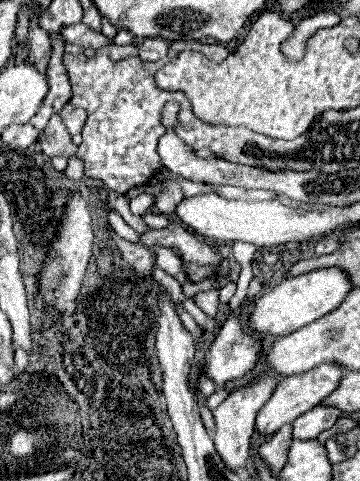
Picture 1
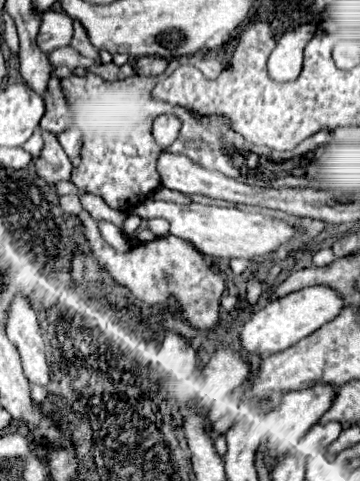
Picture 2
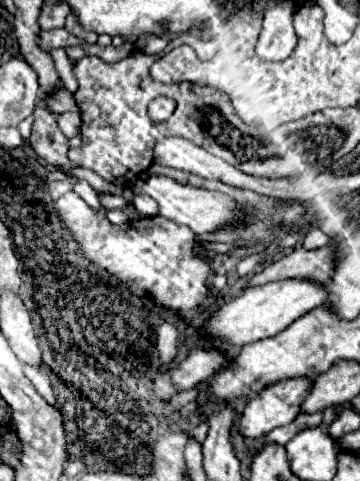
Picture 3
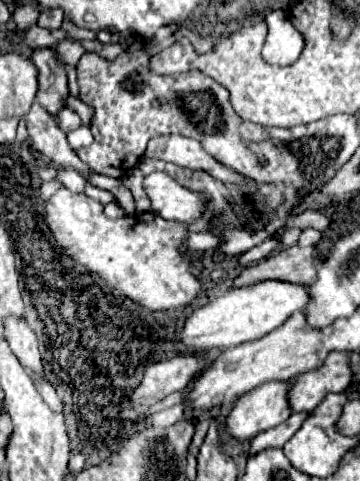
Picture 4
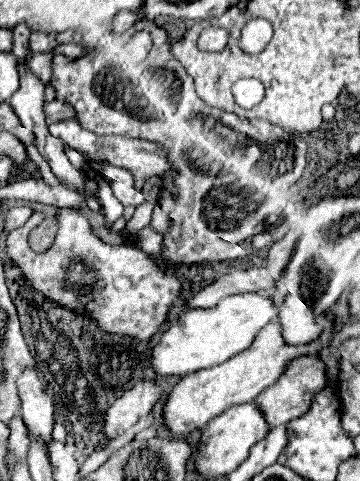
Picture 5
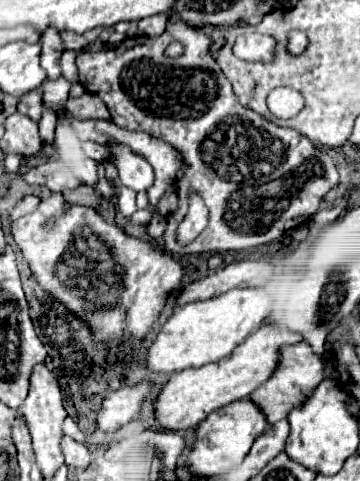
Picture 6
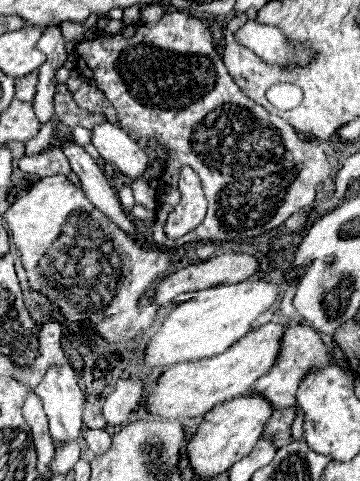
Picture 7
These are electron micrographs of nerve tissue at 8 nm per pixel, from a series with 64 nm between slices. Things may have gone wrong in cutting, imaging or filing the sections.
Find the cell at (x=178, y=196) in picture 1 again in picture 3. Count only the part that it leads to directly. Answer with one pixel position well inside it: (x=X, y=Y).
(x=147, y=207)

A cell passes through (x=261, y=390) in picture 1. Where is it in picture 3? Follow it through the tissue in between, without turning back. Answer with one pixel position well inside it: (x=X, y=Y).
(x=220, y=461)

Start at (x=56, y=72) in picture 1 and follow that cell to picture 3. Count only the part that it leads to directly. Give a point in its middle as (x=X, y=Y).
(x=63, y=101)

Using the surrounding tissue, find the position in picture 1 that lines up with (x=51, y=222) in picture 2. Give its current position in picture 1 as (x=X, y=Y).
(x=53, y=200)

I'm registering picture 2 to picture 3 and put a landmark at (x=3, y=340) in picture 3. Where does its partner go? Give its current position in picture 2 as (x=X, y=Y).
(x=19, y=367)

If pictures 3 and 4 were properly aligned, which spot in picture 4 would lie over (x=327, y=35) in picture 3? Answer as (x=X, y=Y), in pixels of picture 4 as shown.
(x=330, y=39)

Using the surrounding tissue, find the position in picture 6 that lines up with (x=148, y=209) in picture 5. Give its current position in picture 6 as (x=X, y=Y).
(x=160, y=197)

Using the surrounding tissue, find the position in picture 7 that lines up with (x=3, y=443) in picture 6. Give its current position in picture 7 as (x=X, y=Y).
(x=17, y=425)

